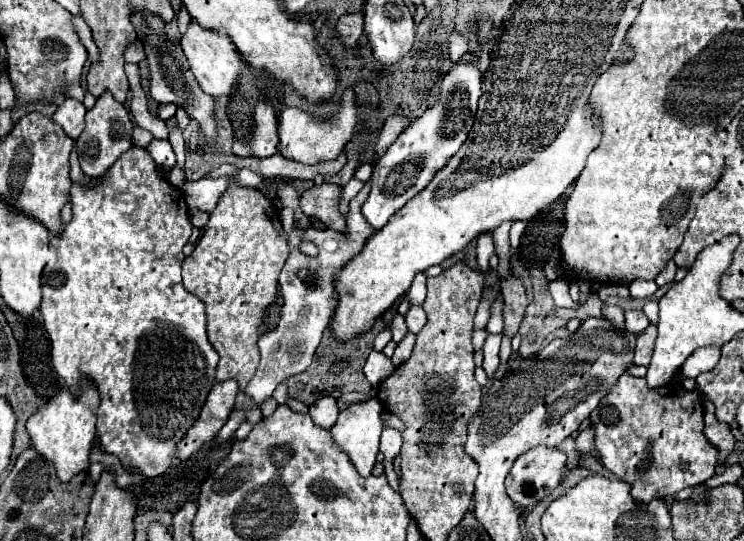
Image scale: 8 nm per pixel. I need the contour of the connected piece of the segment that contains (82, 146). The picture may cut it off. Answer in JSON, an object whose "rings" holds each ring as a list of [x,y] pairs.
{"rings":[[[104,91],[104,95],[96,99],[96,105],[90,111],[86,111],[86,127],[82,135],[76,139],[76,151],[78,151],[78,159],[84,175],[88,177],[104,175],[122,153],[134,147],[132,129],[134,129],[134,123],[132,123],[130,111],[122,103],[118,103],[110,95],[110,91]]]}

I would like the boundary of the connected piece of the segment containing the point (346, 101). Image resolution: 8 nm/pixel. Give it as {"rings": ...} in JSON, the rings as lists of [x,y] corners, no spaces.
{"rings":[[[352,87],[344,89],[342,99],[340,99],[340,109],[336,117],[332,119],[316,119],[316,117],[310,117],[310,113],[302,109],[292,109],[292,107],[284,109],[278,117],[280,153],[300,163],[318,163],[326,159],[336,159],[346,149],[346,145],[350,143],[356,131],[356,111],[358,111],[358,103],[356,103],[356,93]]]}

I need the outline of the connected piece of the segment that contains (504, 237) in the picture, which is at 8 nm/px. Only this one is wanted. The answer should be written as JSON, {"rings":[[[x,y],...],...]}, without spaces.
{"rings":[[[504,222],[493,232],[495,253],[499,257],[497,271],[501,278],[507,279],[509,277],[509,262],[510,262],[510,239],[509,231],[512,222]]]}

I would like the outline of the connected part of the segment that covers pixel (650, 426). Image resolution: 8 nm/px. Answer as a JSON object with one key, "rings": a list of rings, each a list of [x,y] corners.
{"rings":[[[624,372],[614,391],[590,413],[590,423],[602,465],[632,485],[636,503],[670,499],[686,487],[704,483],[718,469],[718,449],[704,437],[702,399],[698,391],[686,391],[680,383],[652,390],[645,378]]]}

